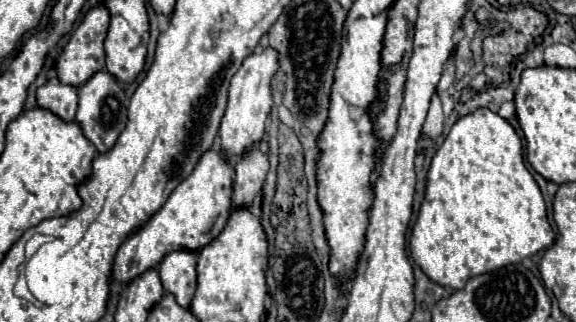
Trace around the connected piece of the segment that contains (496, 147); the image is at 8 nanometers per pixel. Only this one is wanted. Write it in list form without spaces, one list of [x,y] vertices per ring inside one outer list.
[[[477,109],[461,117],[445,137],[427,171],[427,189],[419,217],[411,231],[409,249],[421,271],[443,287],[463,289],[471,277],[491,273],[551,247],[555,235],[547,221],[543,195],[523,163],[523,145],[515,129],[497,113]]]

